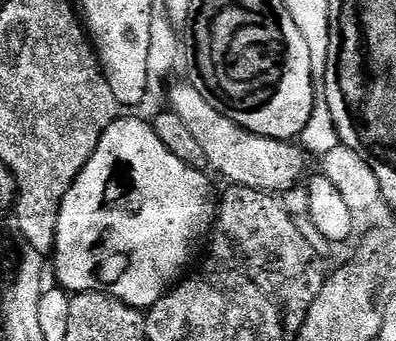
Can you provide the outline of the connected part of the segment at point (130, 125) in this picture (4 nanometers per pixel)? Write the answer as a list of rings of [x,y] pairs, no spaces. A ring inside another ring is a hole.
[[[117,118],[101,134],[99,145],[93,150],[93,156],[87,161],[87,165],[83,165],[79,177],[71,185],[71,189],[67,189],[67,193],[61,202],[59,221],[57,222],[57,241],[51,256],[52,270],[53,267],[57,270],[58,280],[56,279],[56,282],[70,293],[102,291],[103,294],[113,295],[119,301],[138,309],[148,309],[156,305],[164,297],[165,292],[178,282],[179,276],[186,270],[184,267],[192,261],[193,250],[196,249],[197,242],[204,235],[206,238],[215,226],[217,203],[215,202],[215,195],[213,199],[213,187],[209,184],[207,176],[208,174],[205,171],[196,171],[187,165],[183,165],[183,161],[179,161],[179,157],[175,157],[175,153],[171,153],[171,149],[167,149],[167,145],[163,145],[163,141],[159,141],[159,137],[155,137],[152,126],[146,120],[144,123],[141,119]]]

